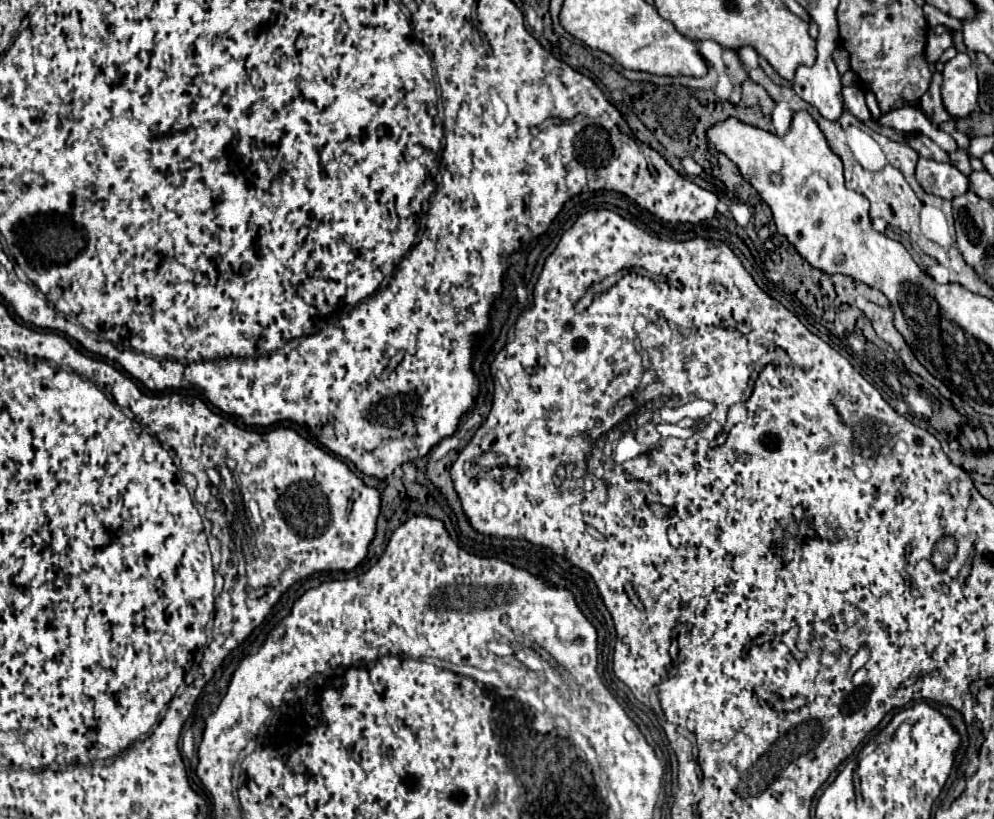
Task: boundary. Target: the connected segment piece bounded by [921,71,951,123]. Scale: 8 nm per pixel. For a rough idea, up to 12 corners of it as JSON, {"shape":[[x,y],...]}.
{"shape":[[935,71],[921,107],[937,123],[951,119],[943,107],[941,73]]}

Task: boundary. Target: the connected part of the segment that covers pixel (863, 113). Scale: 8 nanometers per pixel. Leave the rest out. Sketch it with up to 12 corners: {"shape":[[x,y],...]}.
{"shape":[[843,87],[845,107],[863,123],[873,121],[863,91]]}

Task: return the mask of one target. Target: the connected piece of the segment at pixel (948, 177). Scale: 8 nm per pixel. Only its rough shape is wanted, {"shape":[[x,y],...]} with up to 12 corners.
{"shape":[[925,157],[917,181],[927,193],[953,199],[969,189],[955,165]]}

